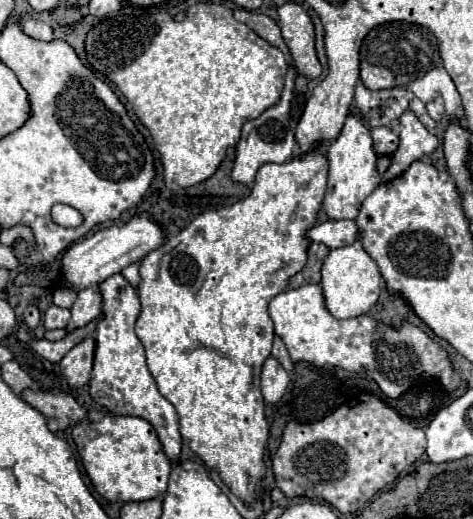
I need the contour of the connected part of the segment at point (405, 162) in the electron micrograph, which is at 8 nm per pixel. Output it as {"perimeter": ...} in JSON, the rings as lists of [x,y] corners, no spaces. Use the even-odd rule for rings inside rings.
{"perimeter":[[[407,110],[407,114],[403,114],[399,118],[401,122],[401,130],[399,130],[399,148],[397,152],[393,154],[391,158],[391,166],[389,170],[383,174],[383,180],[393,180],[397,178],[399,174],[403,174],[403,170],[407,170],[407,166],[411,166],[411,162],[415,160],[421,160],[423,156],[429,156],[439,140],[437,136],[433,136],[421,122],[415,114],[411,114],[411,110]]]}

